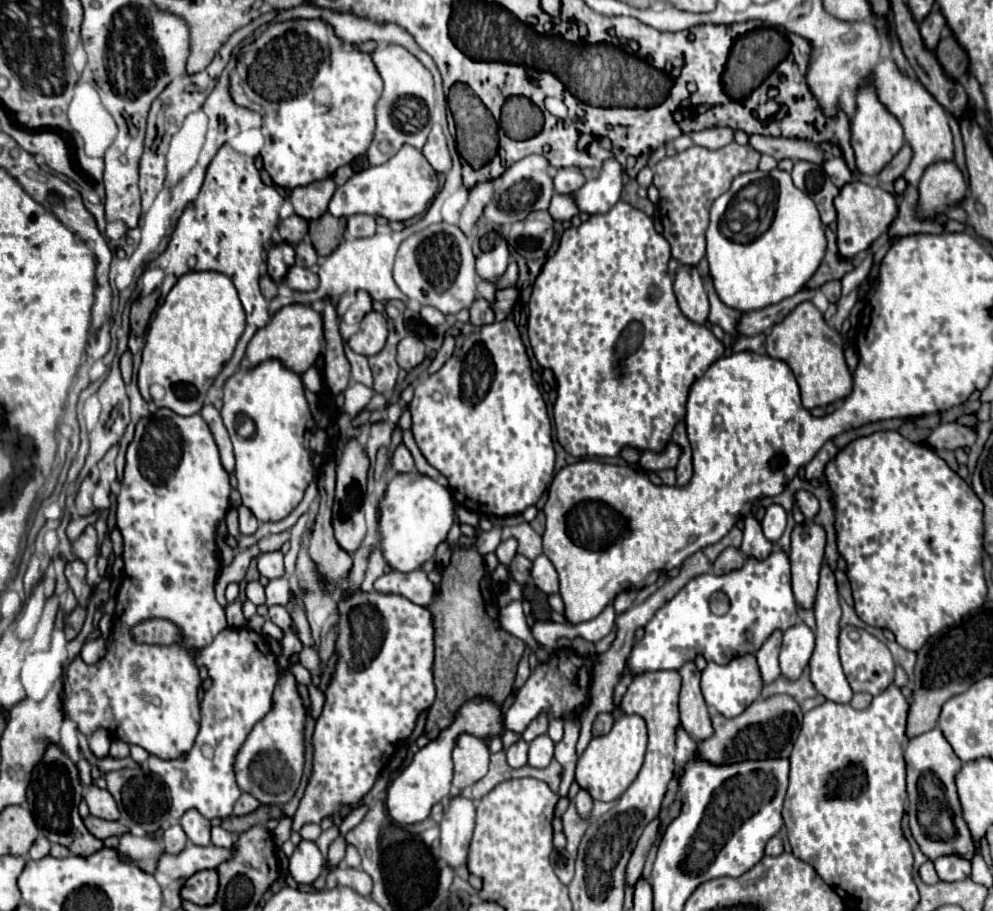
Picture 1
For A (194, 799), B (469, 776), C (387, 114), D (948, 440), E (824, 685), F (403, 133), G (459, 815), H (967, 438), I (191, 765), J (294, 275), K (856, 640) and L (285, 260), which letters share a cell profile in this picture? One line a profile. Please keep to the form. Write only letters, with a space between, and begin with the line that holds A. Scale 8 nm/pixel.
A I
B
C F
D H
E
G
J
K
L

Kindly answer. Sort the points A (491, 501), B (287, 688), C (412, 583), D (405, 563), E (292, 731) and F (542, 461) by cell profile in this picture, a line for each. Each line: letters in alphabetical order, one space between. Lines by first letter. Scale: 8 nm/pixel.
A F
B E
C
D

